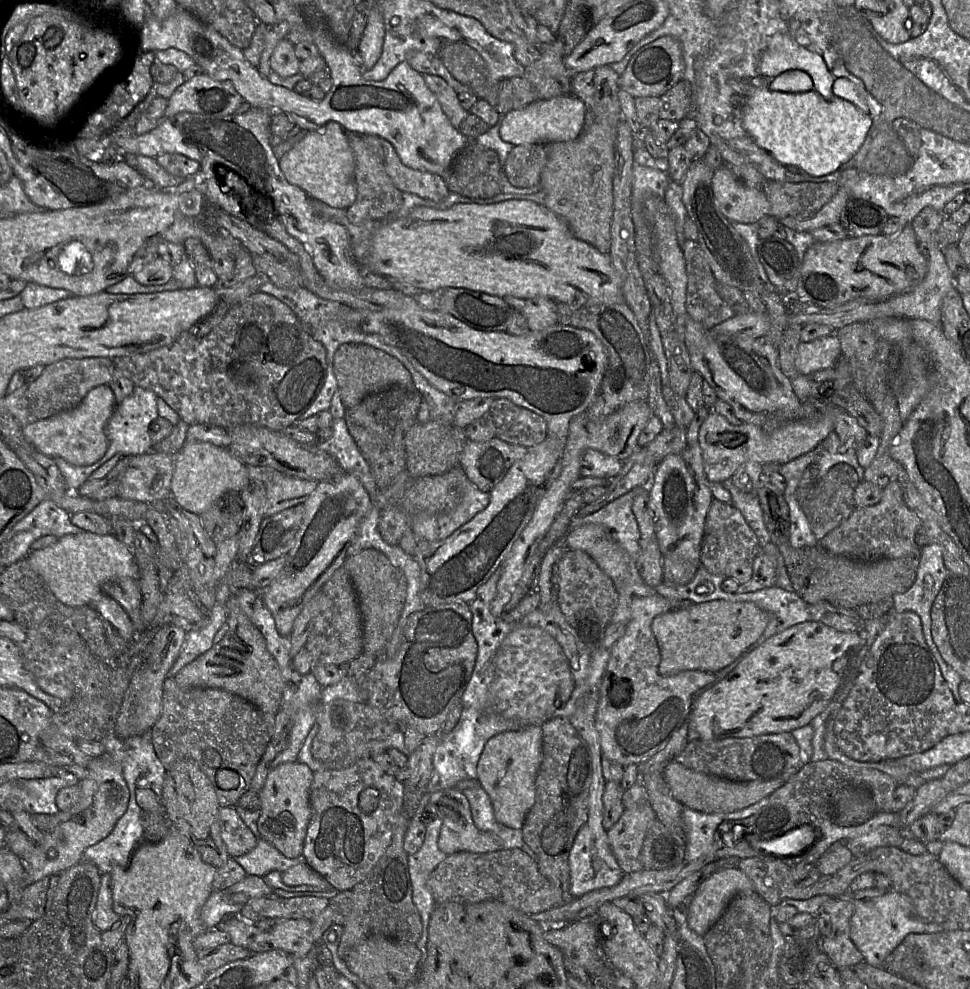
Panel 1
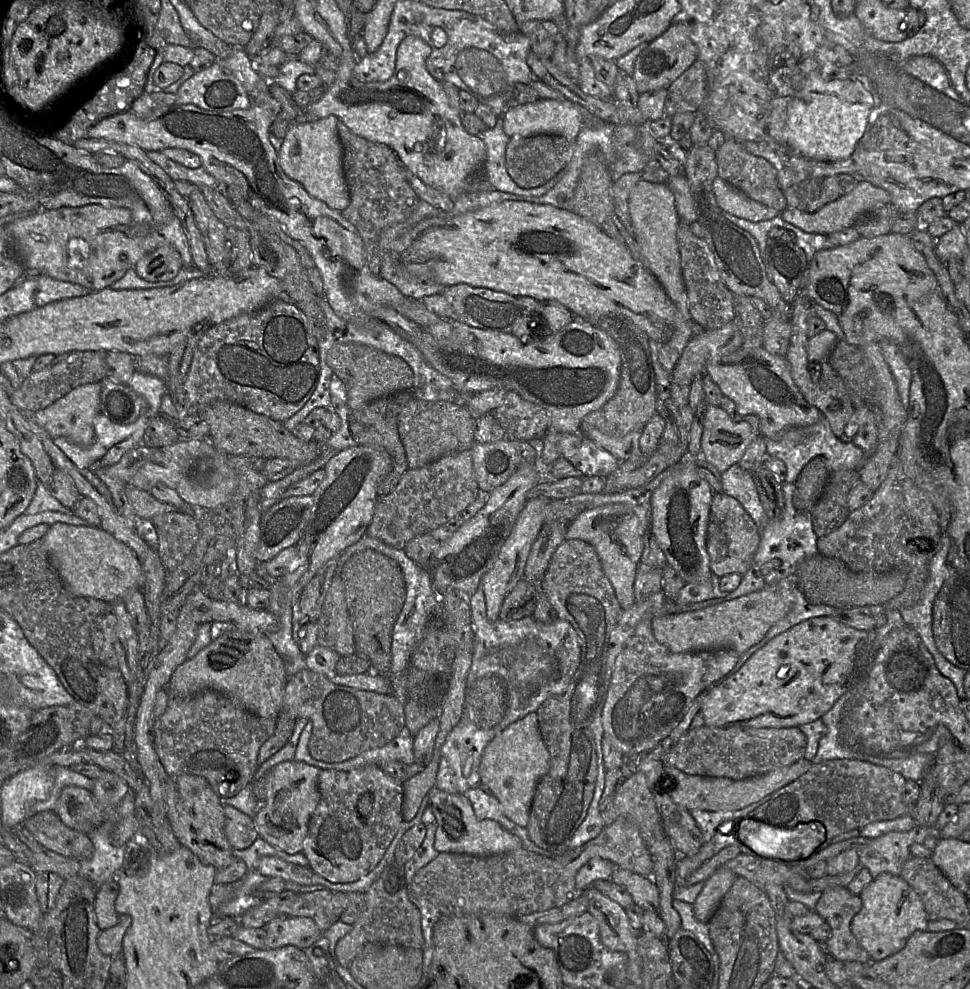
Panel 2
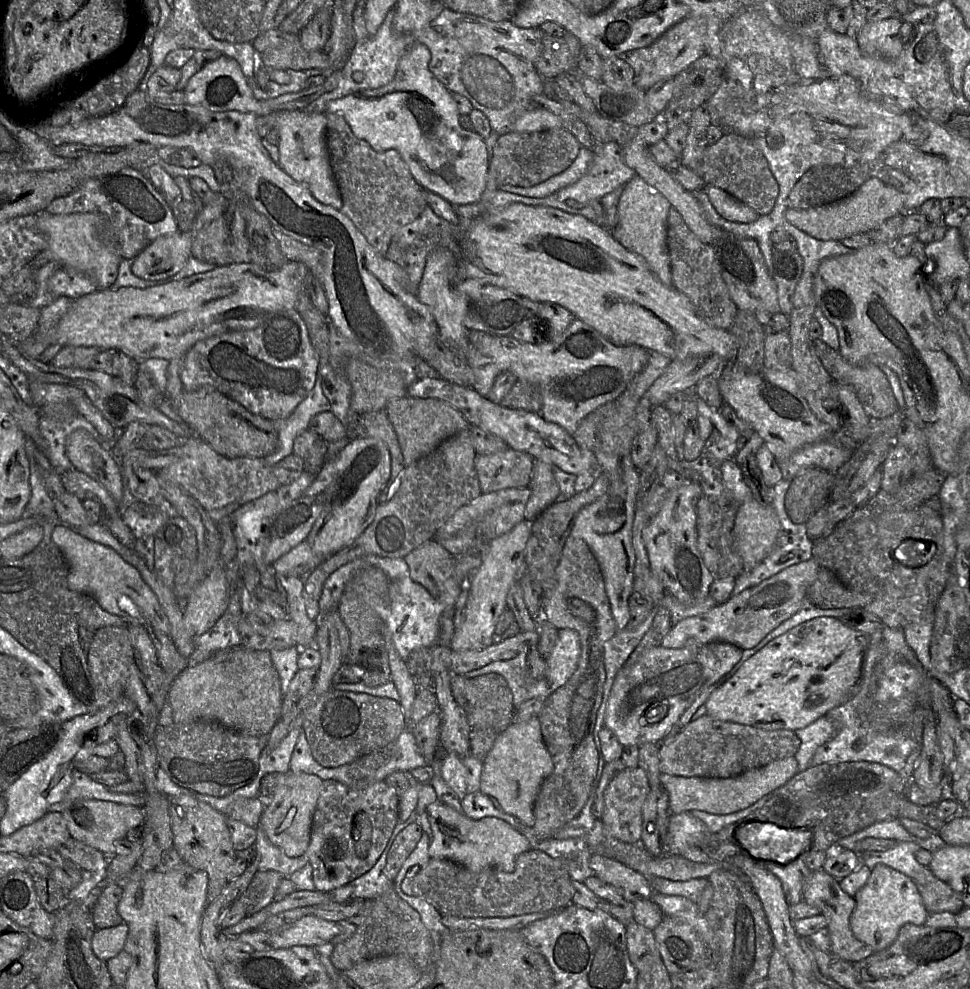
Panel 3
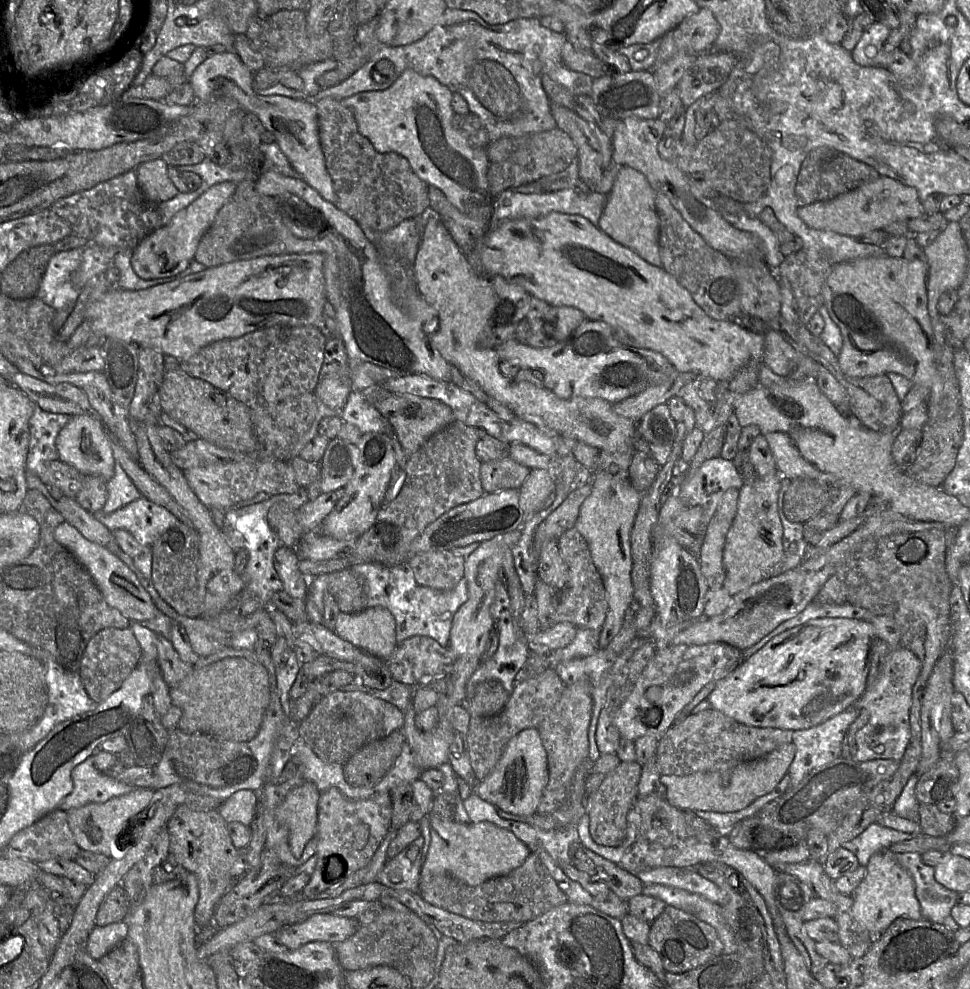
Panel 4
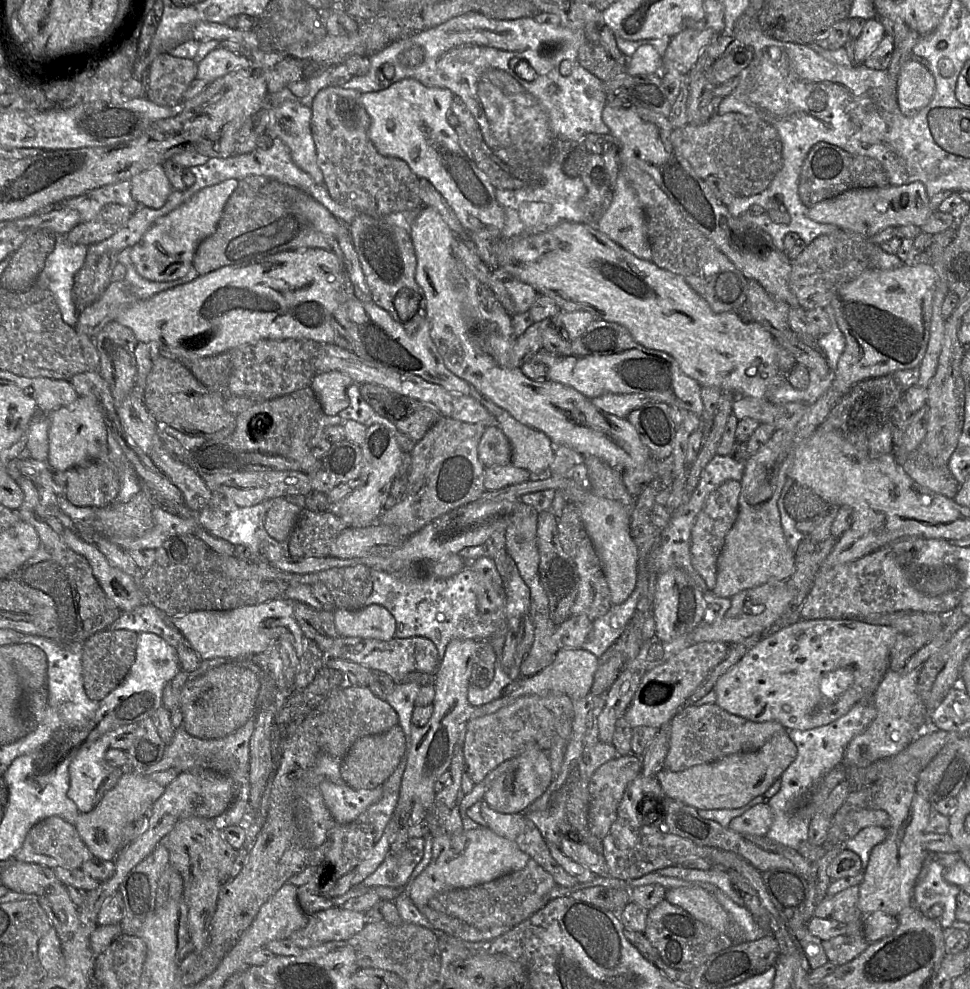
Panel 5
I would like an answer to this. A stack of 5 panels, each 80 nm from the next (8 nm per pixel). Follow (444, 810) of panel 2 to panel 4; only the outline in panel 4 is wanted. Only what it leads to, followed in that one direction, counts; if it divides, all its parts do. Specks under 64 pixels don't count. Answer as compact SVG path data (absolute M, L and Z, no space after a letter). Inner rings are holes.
M428 815L431 826L431 843L420 871L420 880L429 880L440 873L448 873L470 886L505 875L519 867L530 854L528 846L513 832L488 821L463 824Z

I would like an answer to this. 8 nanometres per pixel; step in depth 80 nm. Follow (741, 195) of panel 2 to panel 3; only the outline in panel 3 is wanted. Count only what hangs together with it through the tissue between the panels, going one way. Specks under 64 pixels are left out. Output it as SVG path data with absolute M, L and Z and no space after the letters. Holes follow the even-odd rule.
M706 186L708 198L716 211L725 219L738 223L750 223L758 219L759 214L727 191Z

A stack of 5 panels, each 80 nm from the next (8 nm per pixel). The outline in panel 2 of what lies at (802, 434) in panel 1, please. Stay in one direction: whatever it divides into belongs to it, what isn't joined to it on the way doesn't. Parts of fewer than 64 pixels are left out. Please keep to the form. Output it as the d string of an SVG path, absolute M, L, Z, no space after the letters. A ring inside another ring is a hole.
M707 405L702 413L701 451L719 473L737 464L756 437L748 422L734 422L719 406Z

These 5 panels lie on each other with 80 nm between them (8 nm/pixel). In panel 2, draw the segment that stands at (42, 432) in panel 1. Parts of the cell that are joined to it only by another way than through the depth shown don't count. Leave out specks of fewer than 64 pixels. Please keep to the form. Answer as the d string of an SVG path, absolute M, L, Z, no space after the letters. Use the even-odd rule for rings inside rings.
M100 382L78 386L48 407L31 415L33 421L54 439L65 437L82 447L89 447L95 441L94 418L100 413Z

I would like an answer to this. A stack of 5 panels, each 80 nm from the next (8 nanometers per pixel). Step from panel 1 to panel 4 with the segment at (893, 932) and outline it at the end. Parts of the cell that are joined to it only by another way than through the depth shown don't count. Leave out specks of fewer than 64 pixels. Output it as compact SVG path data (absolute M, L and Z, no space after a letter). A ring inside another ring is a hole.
M889 850L872 855L865 877L852 894L852 916L870 935L883 934L898 918L923 919L919 901L915 895L915 883L911 875L893 858Z

